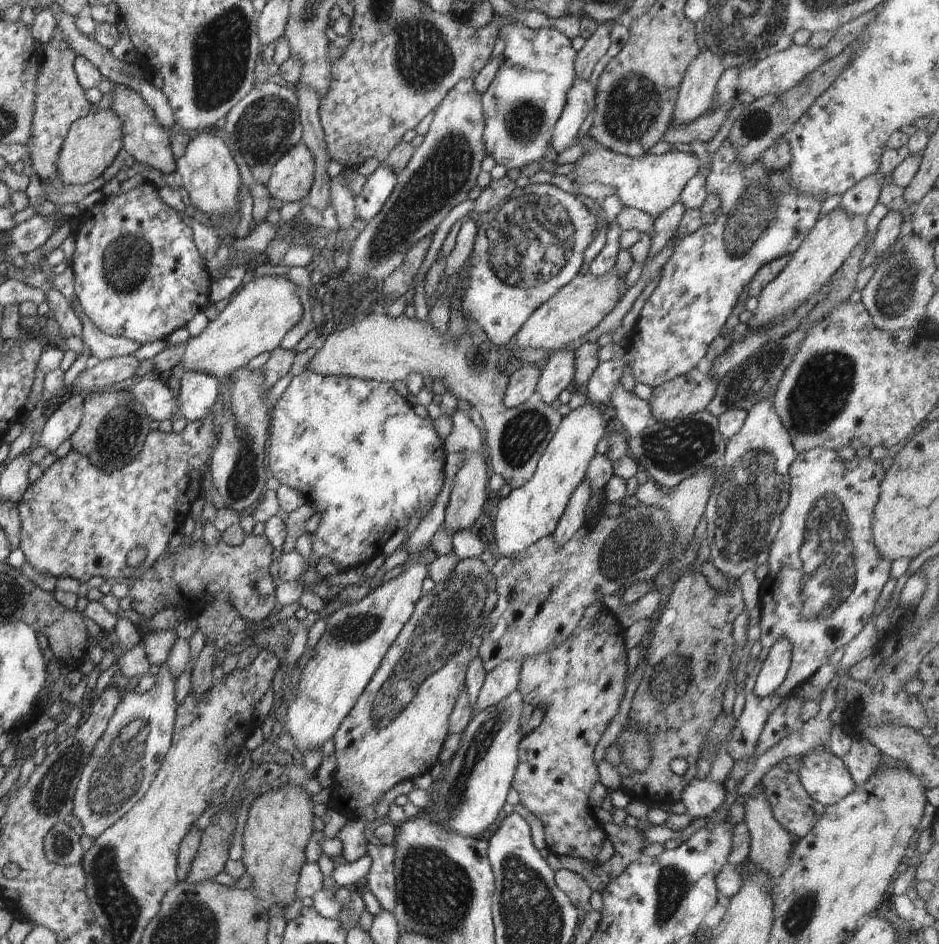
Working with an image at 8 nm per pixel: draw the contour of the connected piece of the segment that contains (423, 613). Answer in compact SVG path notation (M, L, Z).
M467 558L461 559L456 564L456 567L447 576L445 581L441 581L435 584L435 587L426 595L424 595L417 603L414 609L414 614L410 617L410 620L406 621L406 624L402 627L400 634L396 637L396 640L390 645L388 652L384 655L378 670L374 673L369 685L366 686L364 692L358 697L352 710L346 715L346 718L342 719L341 725L334 734L335 749L333 755L337 762L337 769L334 773L334 782L331 786L332 800L336 803L336 810L347 816L348 820L354 820L354 818L364 817L365 822L376 824L376 813L373 806L377 803L377 800L390 790L395 784L398 784L401 780L414 780L415 777L422 776L430 772L430 769L438 762L438 755L442 750L444 740L446 740L448 733L448 716L452 714L456 699L460 696L460 691L464 688L467 673L467 668L472 662L472 659L479 654L479 648L483 641L483 635L485 634L487 619L494 610L497 603L497 582L491 570L488 570L484 561L479 558Z

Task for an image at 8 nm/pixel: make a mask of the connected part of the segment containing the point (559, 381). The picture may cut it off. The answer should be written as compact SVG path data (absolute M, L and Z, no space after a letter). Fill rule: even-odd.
M558 349L540 365L536 395L549 405L562 390L572 388L575 380L575 350Z

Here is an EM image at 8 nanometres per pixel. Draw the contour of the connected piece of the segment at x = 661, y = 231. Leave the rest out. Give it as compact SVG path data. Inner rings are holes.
M678 202L654 219L651 247L649 248L646 262L652 260L662 248L666 247L670 240L673 240L685 210L685 206L682 206L682 203Z

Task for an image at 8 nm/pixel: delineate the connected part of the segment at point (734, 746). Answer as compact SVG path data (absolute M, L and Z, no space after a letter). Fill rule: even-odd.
M818 447L805 453L799 453L789 468L789 494L787 504L781 514L781 525L775 534L774 542L769 548L769 573L760 582L759 604L761 610L759 641L762 650L755 663L751 676L745 683L744 711L732 730L732 738L728 742L728 752L736 762L747 760L752 764L755 748L760 732L768 720L768 716L778 708L786 698L792 696L809 678L825 665L833 652L845 648L853 638L870 621L874 606L884 584L888 582L892 562L882 559L873 543L872 519L876 503L879 499L879 486L884 480L885 470L881 463L870 458L854 458L851 462L842 460L834 450ZM800 606L808 608L816 614L816 618L804 618ZM786 637L791 643L793 653L791 663L784 682L770 696L760 698L754 694L755 680L768 656L770 647L776 639Z

